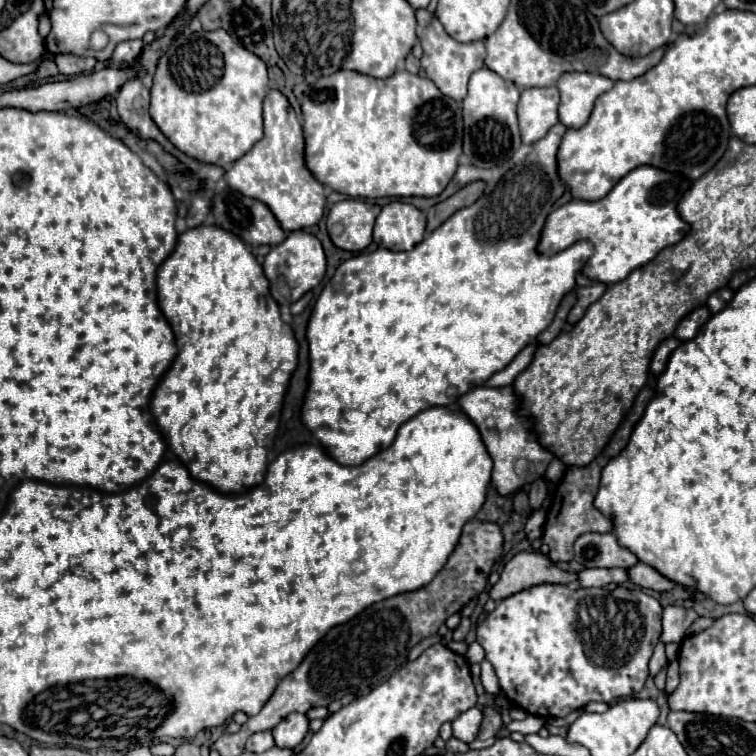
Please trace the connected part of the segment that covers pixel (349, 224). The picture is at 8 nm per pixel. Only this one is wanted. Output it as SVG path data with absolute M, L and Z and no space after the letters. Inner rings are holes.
M345 199L333 205L327 215L327 233L335 247L365 251L373 241L373 225L381 207L363 199Z

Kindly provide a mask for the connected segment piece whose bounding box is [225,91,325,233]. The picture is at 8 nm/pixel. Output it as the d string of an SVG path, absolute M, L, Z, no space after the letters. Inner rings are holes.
M279 91L267 93L263 101L263 121L263 139L259 139L241 159L233 163L233 167L225 173L225 181L231 189L243 193L245 197L265 203L283 231L289 233L303 227L311 227L323 217L325 191L323 185L305 167L301 123L289 101Z

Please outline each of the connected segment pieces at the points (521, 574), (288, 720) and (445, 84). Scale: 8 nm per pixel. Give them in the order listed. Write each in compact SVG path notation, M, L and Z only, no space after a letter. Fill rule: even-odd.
M517 553L505 567L499 581L489 589L489 597L497 603L515 595L523 589L543 585L543 583L561 583L569 585L577 581L577 575L563 571L541 553Z
M289 713L271 733L277 747L297 747L309 731L309 719L305 713Z
M433 19L423 31L421 31L421 47L423 47L423 57L421 57L421 67L425 69L427 77L439 87L439 91L455 101L463 101L467 95L467 81L473 71L483 67L485 59L485 45L483 41L473 41L473 43L459 43L451 39L443 25Z

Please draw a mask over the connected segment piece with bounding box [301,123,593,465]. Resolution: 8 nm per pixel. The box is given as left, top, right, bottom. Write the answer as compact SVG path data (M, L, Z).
M563 123L553 125L543 139L533 143L531 153L525 157L521 167L517 165L503 175L503 179L499 181L499 197L497 197L497 193L483 195L473 205L459 209L441 227L437 227L419 245L415 245L411 251L391 251L391 249L379 247L371 253L355 255L337 267L331 281L323 287L323 291L321 291L313 311L311 311L309 323L307 323L311 367L309 367L309 387L305 393L303 407L301 407L303 425L311 431L311 435L319 441L319 445L325 449L325 453L331 459L335 459L341 465L361 465L363 461L373 457L377 451L387 449L393 443L397 429L405 421L409 421L413 415L429 409L429 407L449 407L449 405L453 405L453 401L457 403L457 399L461 395L483 385L493 373L505 369L513 361L513 357L525 345L533 343L537 339L537 335L543 329L547 329L547 325L553 321L561 299L569 291L575 289L575 275L587 263L587 259L591 257L591 251L593 251L593 245L587 241L579 241L579 243L567 247L563 253L557 253L553 257L541 257L535 251L537 241L541 237L543 223L547 219L545 215L551 213L553 203L565 191L561 179L557 177L557 161L555 161L555 155L557 155L557 149L559 149L559 143L561 143L561 137L565 135L565 131L567 131L567 127Z

